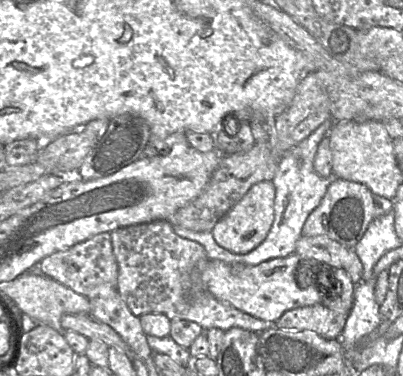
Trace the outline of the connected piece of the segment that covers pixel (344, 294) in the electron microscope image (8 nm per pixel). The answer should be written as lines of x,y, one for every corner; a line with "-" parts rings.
335,268
333,273
326,270
340,283
341,292
337,294
335,285
331,289
321,286
319,290
322,295
321,304
338,313
349,313
353,305
355,284
343,268

